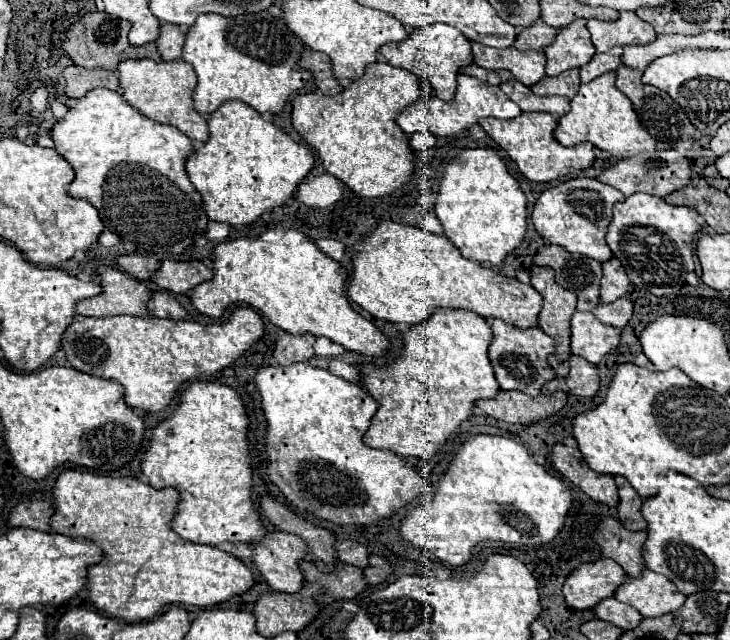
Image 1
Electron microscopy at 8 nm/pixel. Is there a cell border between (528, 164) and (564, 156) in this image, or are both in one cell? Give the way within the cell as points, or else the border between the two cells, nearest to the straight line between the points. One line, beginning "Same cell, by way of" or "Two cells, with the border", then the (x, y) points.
Same cell, by way of (541, 163)

